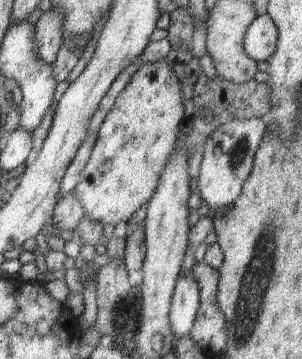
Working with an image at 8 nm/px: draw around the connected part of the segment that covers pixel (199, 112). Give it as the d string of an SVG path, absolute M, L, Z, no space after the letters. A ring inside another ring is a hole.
M171 49L164 60L175 72L182 88L184 117L179 124L176 146L184 149L191 156L197 149L201 149L208 137L219 125L233 119L250 119L253 117L267 118L267 112L272 109L270 90L266 83L235 84L221 76L209 78L200 67L198 59L191 55L191 51Z

